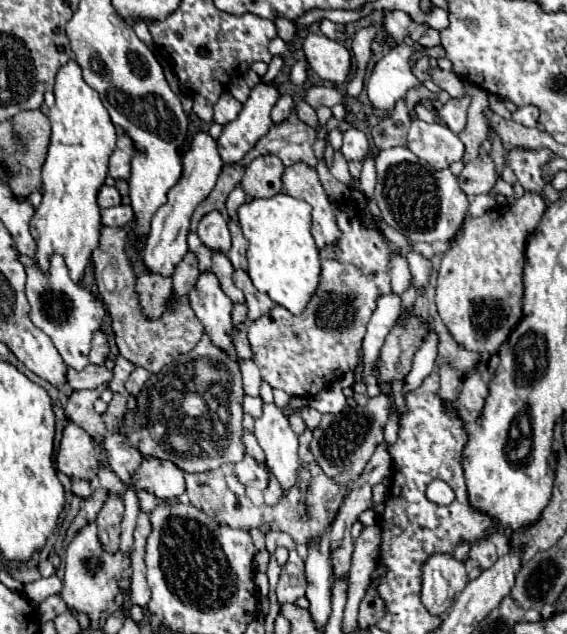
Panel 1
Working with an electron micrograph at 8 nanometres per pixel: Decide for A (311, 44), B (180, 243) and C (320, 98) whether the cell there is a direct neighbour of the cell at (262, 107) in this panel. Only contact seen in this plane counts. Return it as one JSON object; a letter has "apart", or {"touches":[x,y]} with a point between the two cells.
{"A":"apart","B":{"touches":[219,153]},"C":"apart"}

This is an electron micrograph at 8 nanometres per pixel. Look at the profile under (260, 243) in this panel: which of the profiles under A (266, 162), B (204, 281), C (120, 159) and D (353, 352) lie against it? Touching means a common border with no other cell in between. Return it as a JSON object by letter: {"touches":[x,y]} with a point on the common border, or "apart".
{"A":{"touches":[266,197]},"B":"apart","C":"apart","D":{"touches":[311,296]}}

